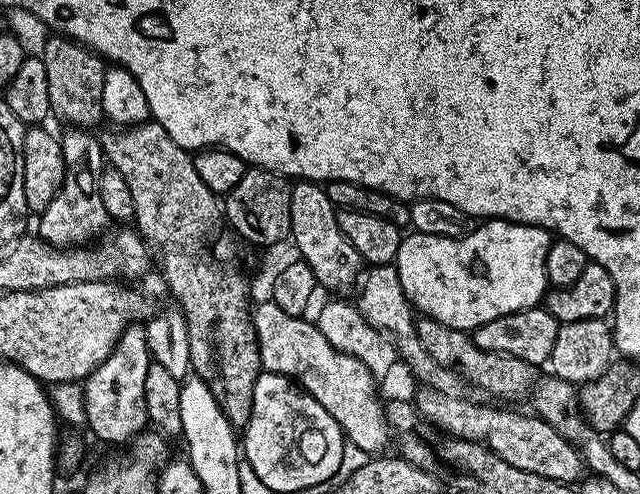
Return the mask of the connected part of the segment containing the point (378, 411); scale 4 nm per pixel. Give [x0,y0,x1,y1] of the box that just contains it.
[251,299,391,455]

